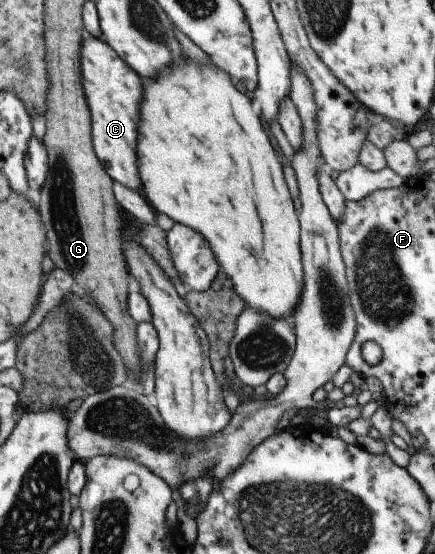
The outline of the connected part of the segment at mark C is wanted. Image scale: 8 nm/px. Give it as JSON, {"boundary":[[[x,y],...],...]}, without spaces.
{"boundary":[[[88,34],[82,39],[78,53],[80,54],[78,63],[82,93],[85,93],[84,99],[90,112],[91,149],[112,181],[117,181],[120,185],[141,194],[142,185],[140,185],[140,176],[136,167],[134,147],[136,147],[136,137],[138,137],[136,129],[138,129],[138,109],[140,109],[140,101],[142,101],[142,79],[102,39],[96,39]]]}

